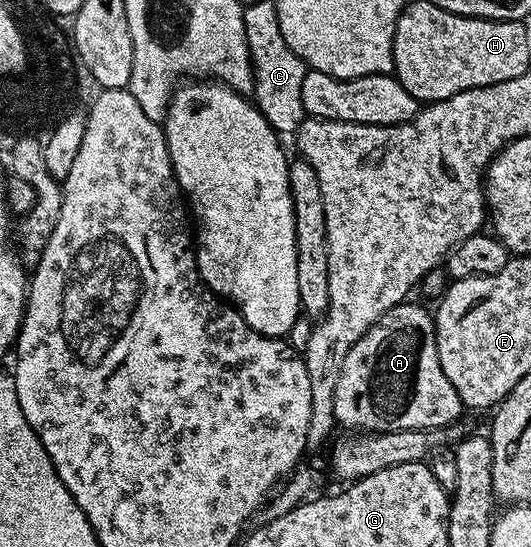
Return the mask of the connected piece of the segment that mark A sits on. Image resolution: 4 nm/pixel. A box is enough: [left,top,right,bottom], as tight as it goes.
[334,302,464,433]

